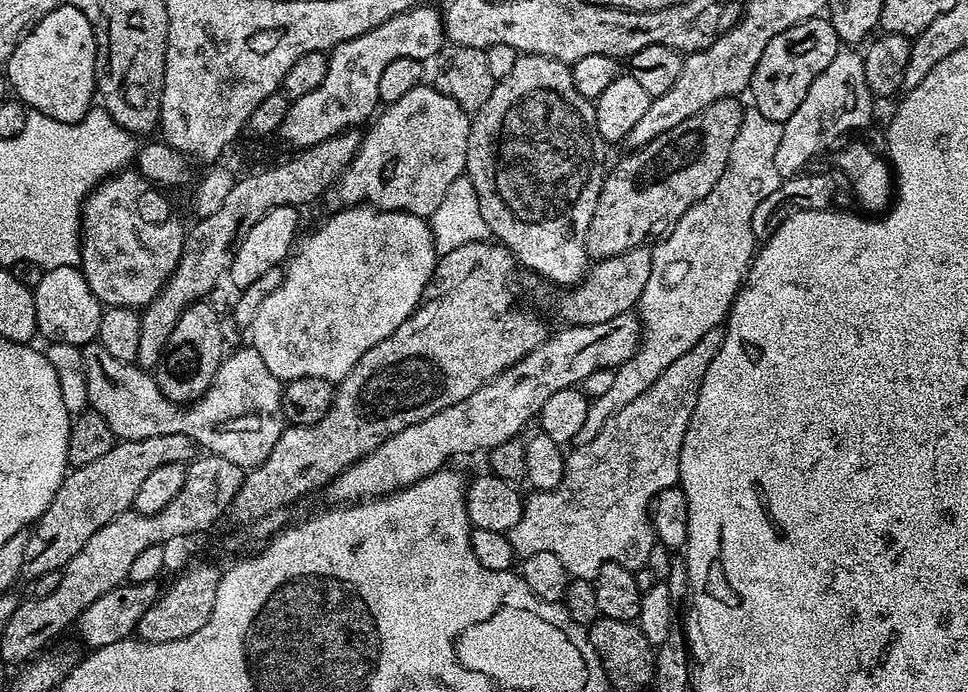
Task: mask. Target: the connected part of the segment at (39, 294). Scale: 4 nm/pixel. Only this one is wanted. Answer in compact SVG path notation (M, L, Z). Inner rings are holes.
M67 264L66 266L47 269L42 282L38 282L38 286L32 289L32 297L34 298L36 330L41 337L45 336L45 341L53 344L66 342L67 344L75 344L77 346L88 346L99 337L102 305L100 299L90 290L84 273L79 267Z

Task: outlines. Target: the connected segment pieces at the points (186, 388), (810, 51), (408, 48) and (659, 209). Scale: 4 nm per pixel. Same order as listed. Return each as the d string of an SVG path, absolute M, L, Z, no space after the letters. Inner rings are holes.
M208 302L194 303L190 305L190 307L184 309L175 328L167 333L166 340L168 340L168 358L166 354L168 372L157 371L155 373L156 384L162 390L162 394L166 394L168 400L172 400L175 404L181 406L191 405L193 402L199 400L200 397L203 396L205 390L214 382L220 365L225 359L224 332L220 329L220 320L216 317L215 310L208 305Z
M813 18L791 24L785 32L780 32L762 50L762 58L758 58L758 66L754 66L750 93L755 111L766 118L783 125L784 121L798 110L802 98L810 90L814 78L834 62L837 52L841 51L842 41L834 30L831 19Z
M428 2L421 3L419 8L411 8L402 14L391 16L386 22L358 38L342 42L327 53L328 65L326 78L322 78L322 86L289 103L279 135L284 136L286 143L300 148L296 150L307 150L317 144L335 140L337 136L360 126L356 124L362 123L368 115L371 117L377 111L380 99L376 87L382 70L386 70L386 62L394 62L394 58L403 56L428 62L445 44L444 16L441 9L439 12L438 9L431 8Z
M723 96L721 100L710 102L710 106L698 110L698 114L690 114L690 118L678 122L678 126L655 136L643 148L629 151L625 160L617 162L616 169L613 172L611 169L605 175L604 186L592 215L592 224L588 227L586 252L589 257L617 256L631 248L647 245L651 236L663 237L673 224L678 223L682 214L686 214L691 204L696 204L706 198L706 194L710 194L726 170L734 138L738 138L738 130L742 126L746 108L738 101L736 96Z

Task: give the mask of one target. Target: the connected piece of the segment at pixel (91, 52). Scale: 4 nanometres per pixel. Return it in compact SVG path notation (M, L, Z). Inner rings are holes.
M67 2L46 14L31 31L23 35L16 49L6 61L6 68L8 68L6 79L11 91L29 109L46 114L58 122L78 123L83 116L93 111L92 95L95 97L98 92L96 87L98 32L97 29L95 32L92 28L95 28L93 21L88 20L86 14L82 14L82 10L70 6Z

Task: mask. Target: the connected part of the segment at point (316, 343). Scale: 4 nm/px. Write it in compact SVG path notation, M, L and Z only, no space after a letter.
M372 206L345 207L340 210L342 212L330 217L309 240L301 239L295 249L294 259L287 265L288 272L286 268L283 273L280 288L270 293L262 302L260 309L256 311L254 322L250 325L251 347L255 348L257 354L262 358L262 362L266 362L266 366L270 366L270 374L274 374L282 382L307 376L326 378L333 382L343 380L344 375L356 365L358 358L362 358L362 354L366 354L366 350L370 350L378 342L385 340L398 326L402 326L404 319L411 312L415 312L421 303L424 287L431 282L438 259L429 221L423 216L412 216L407 210L377 210L375 207L372 207L373 209L368 207Z

